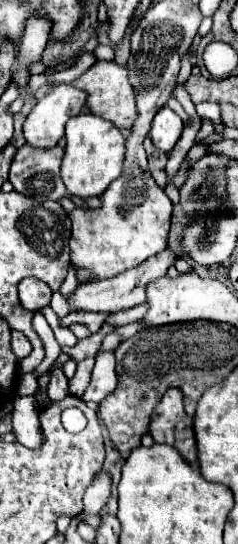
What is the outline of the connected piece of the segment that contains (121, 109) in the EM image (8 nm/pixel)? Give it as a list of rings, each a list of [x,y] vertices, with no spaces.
[[[95,62],[85,74],[81,74],[77,80],[73,80],[75,88],[83,90],[87,94],[87,110],[95,116],[107,118],[113,122],[119,130],[131,128],[137,118],[137,106],[135,106],[135,90],[129,84],[127,70],[115,62]]]

